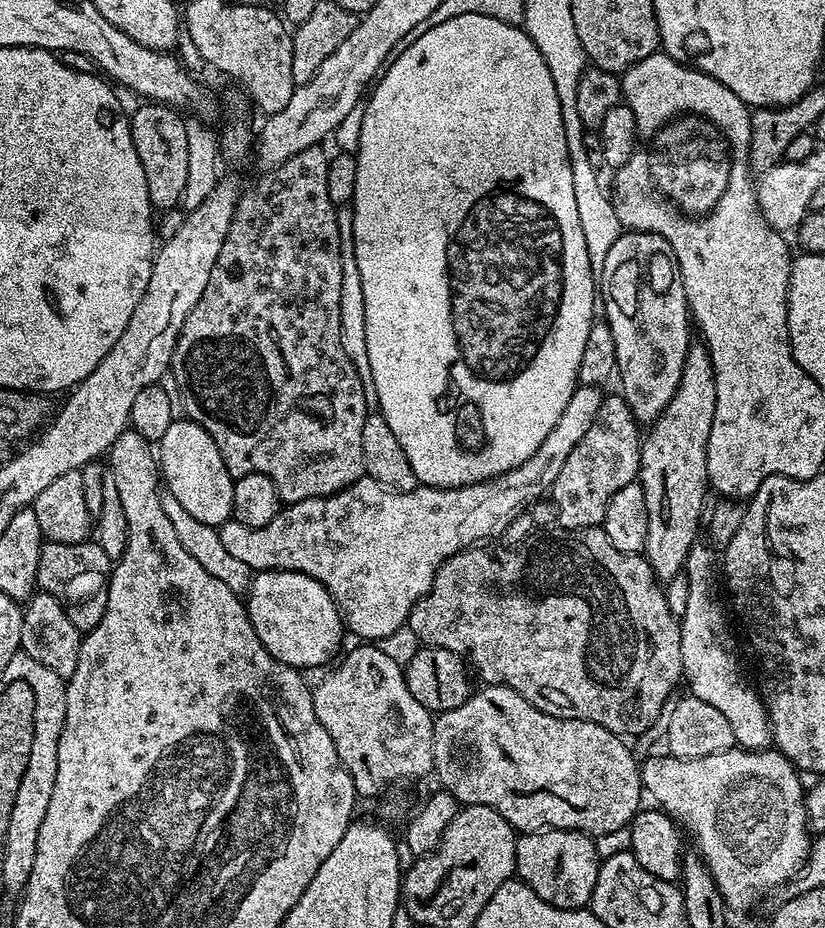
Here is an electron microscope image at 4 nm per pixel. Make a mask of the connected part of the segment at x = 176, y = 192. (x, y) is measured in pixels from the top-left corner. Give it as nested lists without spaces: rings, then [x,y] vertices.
[[[155,102],[141,103],[141,108],[131,113],[130,123],[134,150],[138,150],[138,158],[142,162],[142,170],[146,170],[146,190],[150,194],[153,209],[176,208],[182,198],[182,190],[186,187],[188,173],[188,150],[186,150],[186,120],[180,117],[175,107]]]

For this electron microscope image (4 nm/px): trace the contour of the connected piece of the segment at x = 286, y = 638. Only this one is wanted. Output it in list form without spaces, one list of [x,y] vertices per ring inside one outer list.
[[[301,572],[255,573],[246,593],[246,607],[254,626],[254,634],[258,634],[262,646],[266,646],[266,650],[270,650],[270,654],[278,658],[278,662],[288,664],[291,668],[307,670],[322,667],[339,650],[340,639],[346,636],[346,625],[340,615],[340,608],[326,586]]]

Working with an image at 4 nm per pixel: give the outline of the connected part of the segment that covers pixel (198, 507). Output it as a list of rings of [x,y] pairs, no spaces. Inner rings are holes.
[[[173,420],[170,430],[158,442],[158,468],[162,473],[162,484],[169,495],[178,498],[182,507],[198,522],[219,529],[221,524],[232,519],[234,506],[234,478],[222,462],[222,454],[202,426],[193,420]]]

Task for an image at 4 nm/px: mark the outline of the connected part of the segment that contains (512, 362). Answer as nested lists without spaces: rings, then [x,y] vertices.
[[[470,13],[450,18],[405,43],[375,81],[363,108],[360,137],[354,147],[358,182],[350,205],[350,256],[358,262],[354,275],[362,282],[362,356],[368,359],[370,388],[376,391],[379,415],[384,416],[390,430],[394,430],[394,438],[398,438],[402,450],[406,450],[410,470],[414,470],[421,485],[462,488],[480,484],[519,468],[538,446],[542,446],[546,434],[554,430],[558,418],[562,418],[562,410],[566,410],[566,402],[576,393],[582,349],[586,346],[586,338],[590,338],[590,326],[595,317],[592,315],[598,312],[598,276],[592,270],[590,254],[586,254],[586,237],[582,235],[582,222],[578,219],[574,174],[566,150],[558,90],[554,90],[554,78],[550,78],[546,58],[538,54],[538,46],[534,46],[523,27]]]

